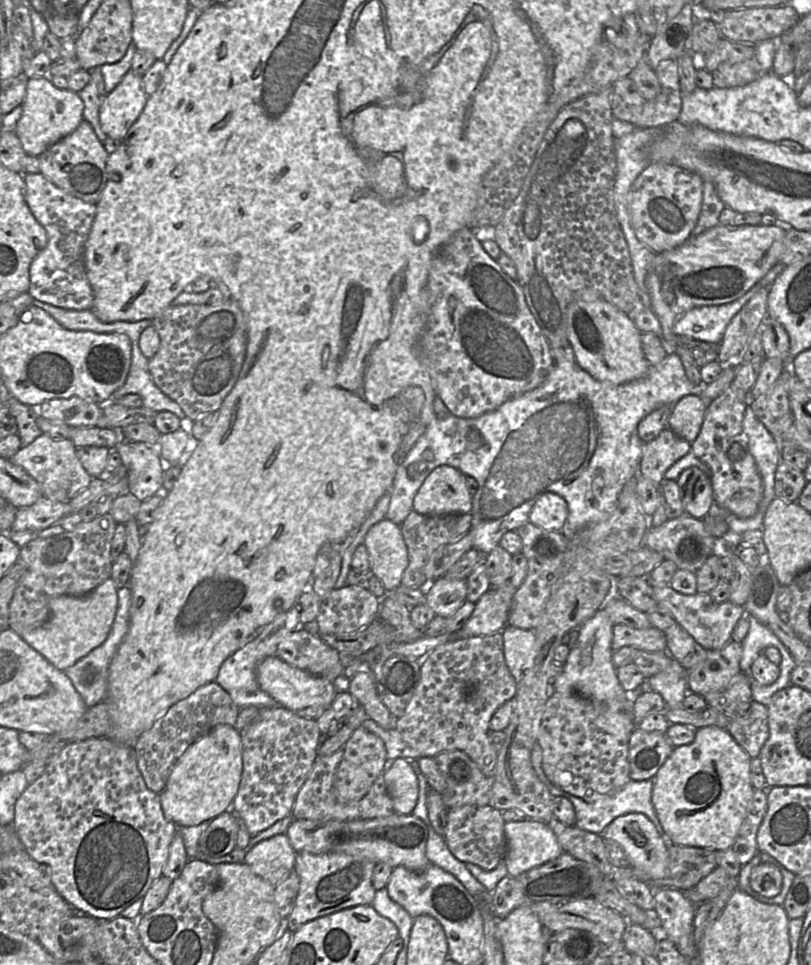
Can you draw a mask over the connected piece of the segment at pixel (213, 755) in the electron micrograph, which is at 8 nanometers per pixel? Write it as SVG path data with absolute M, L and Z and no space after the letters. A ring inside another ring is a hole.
M220 724L188 747L175 763L160 803L165 818L178 828L213 820L231 809L238 792L243 769L242 737L230 725Z

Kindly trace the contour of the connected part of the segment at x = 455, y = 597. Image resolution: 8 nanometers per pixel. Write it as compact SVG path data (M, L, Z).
M443 576L430 582L426 587L425 604L437 616L449 618L466 601L466 591L466 580Z

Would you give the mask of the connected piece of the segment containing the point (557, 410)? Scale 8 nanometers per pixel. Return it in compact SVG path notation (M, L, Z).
M668 354L661 363L654 366L649 366L648 372L645 376L623 384L599 381L578 366L576 362L564 363L560 365L554 364L548 377L540 386L507 400L497 409L491 412L471 419L459 418L452 414L450 414L447 418L441 419L435 415L424 433L417 439L398 467L393 486L390 489L391 500L385 515L385 519L401 526L406 517L412 512L414 497L427 476L436 467L447 465L460 470L465 476L475 478L478 482L477 492L472 499L472 509L470 512L472 516L472 523L469 531L471 531L472 536L472 548L476 548L483 555L486 556L492 552L492 550L499 545L502 536L506 532L516 531L521 526L526 524L529 521L529 514L535 502L547 492L553 492L560 495L567 503L569 514L561 532L569 540L569 538L571 538L576 532L588 524L606 520L615 509L619 495L625 484L633 477L636 477L642 458L643 446L645 444L638 436L637 427L639 422L663 405L675 405L686 395L700 396L702 389L703 385L695 384L687 377L681 359L677 354Z

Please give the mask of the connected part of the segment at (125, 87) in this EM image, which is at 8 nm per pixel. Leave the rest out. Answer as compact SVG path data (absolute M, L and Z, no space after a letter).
M130 69L118 85L102 99L99 109L102 131L110 138L123 140L143 111L147 100L142 76Z

